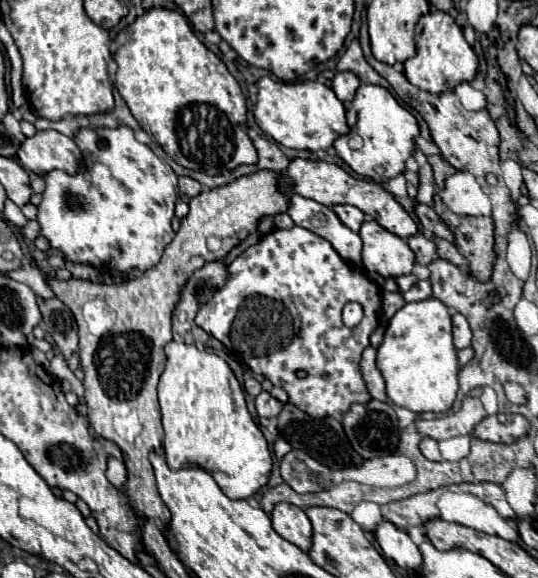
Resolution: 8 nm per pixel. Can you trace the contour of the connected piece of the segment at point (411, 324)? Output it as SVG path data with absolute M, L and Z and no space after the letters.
M437 299L407 303L401 307L385 329L383 343L377 349L377 369L387 387L387 399L393 405L413 413L445 413L451 409L457 395L457 351L451 337L451 315Z

